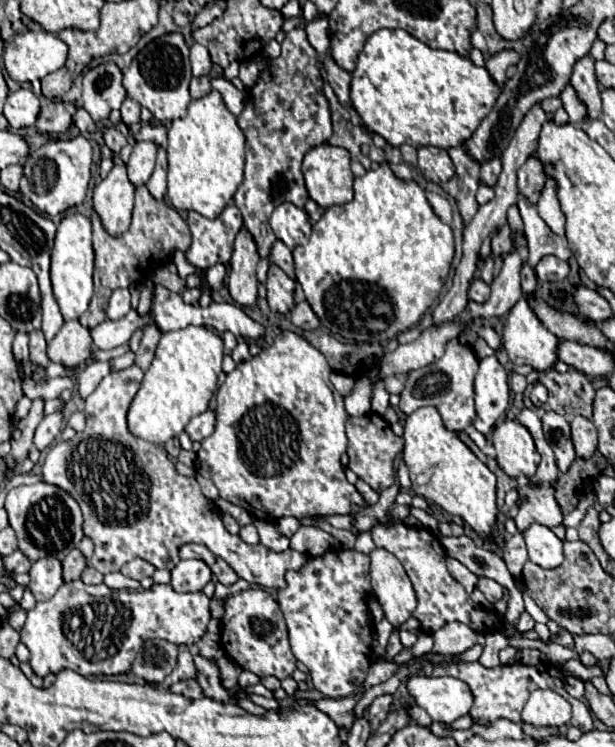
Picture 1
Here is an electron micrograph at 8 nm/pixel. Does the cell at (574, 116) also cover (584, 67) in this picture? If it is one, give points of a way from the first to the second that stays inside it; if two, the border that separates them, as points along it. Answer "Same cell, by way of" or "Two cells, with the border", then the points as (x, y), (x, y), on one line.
Two cells, with the border (570, 84), (575, 89), (579, 101), (587, 108), (588, 120)

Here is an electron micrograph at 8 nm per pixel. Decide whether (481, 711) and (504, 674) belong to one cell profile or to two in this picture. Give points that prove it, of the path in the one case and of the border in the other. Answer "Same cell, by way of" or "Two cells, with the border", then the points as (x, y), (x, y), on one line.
Same cell, by way of (496, 702)

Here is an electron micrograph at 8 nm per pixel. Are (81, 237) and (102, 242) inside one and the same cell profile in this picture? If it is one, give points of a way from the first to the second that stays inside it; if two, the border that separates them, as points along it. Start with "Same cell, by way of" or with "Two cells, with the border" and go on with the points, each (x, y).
Two cells, with the border (79, 319), (85, 311), (88, 311), (95, 289), (93, 281), (95, 251), (93, 251), (93, 224), (90, 219)

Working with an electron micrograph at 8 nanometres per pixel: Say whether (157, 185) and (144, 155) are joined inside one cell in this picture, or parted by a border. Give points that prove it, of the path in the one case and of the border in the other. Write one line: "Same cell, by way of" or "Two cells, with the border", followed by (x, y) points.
Two cells, with the border (146, 185), (147, 181), (151, 178), (152, 172), (154, 171), (156, 165), (158, 146)

